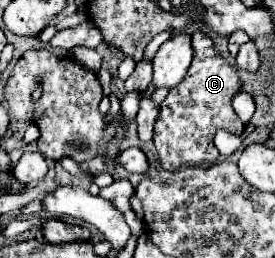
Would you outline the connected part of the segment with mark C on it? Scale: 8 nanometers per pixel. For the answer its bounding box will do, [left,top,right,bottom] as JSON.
[153,31,245,171]

